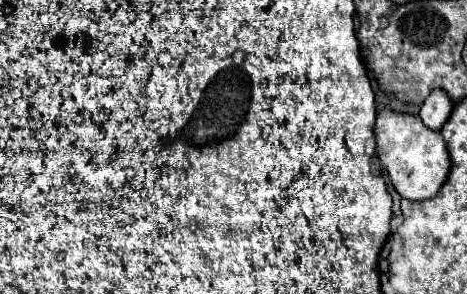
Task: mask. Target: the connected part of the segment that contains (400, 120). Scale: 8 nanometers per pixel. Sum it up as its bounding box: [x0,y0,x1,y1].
[374,109,450,201]

